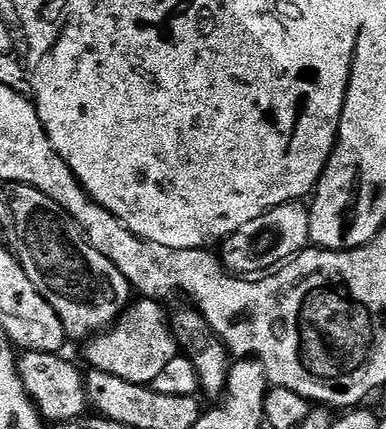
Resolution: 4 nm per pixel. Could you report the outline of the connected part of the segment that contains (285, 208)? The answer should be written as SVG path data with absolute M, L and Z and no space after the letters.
M290 203L267 210L259 219L251 219L247 227L239 227L239 231L224 238L219 256L230 274L261 275L286 264L309 244L309 210L304 204Z

